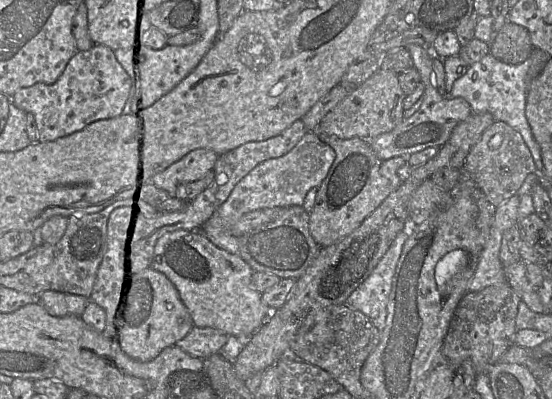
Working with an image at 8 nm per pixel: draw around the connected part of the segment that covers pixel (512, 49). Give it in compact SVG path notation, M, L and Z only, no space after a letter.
M507 21L490 42L490 53L509 65L523 63L530 58L534 47L526 28Z

